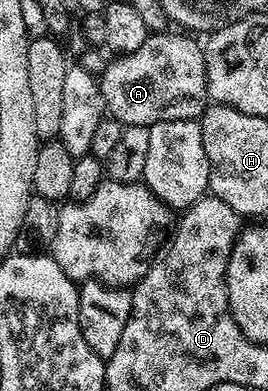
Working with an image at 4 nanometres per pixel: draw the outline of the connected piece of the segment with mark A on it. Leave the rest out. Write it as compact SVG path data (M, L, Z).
M152 32L135 52L113 57L112 63L99 75L100 91L104 97L104 109L111 117L125 126L150 127L166 120L199 119L209 105L206 60L201 43L184 32Z

